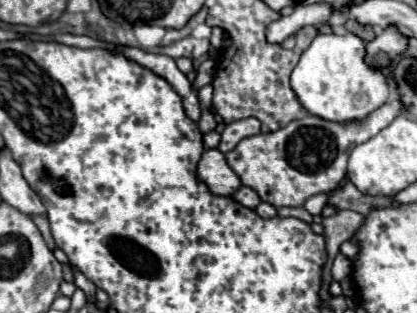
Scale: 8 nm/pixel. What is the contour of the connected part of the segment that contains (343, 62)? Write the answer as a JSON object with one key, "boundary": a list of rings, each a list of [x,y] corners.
{"boundary":[[[319,33],[307,51],[301,53],[299,63],[291,73],[291,89],[309,115],[337,123],[361,121],[389,101],[389,87],[385,83],[385,77],[377,67],[371,67],[365,57],[365,41],[357,35]]]}

